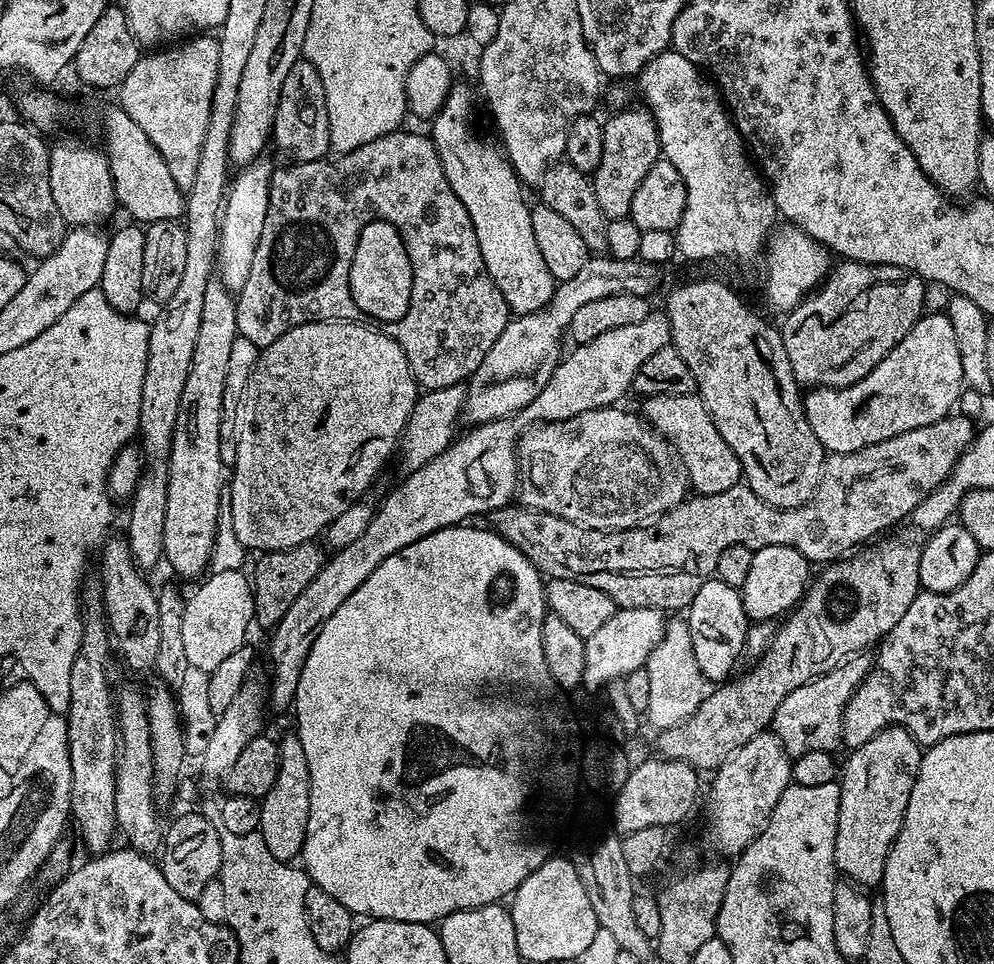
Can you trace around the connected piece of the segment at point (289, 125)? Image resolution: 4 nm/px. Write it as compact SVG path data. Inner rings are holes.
M296 60L294 66L290 66L290 74L286 74L286 82L282 82L282 94L278 98L271 139L286 155L292 156L288 158L296 162L322 160L329 155L332 143L326 98L318 70L314 70L309 60Z

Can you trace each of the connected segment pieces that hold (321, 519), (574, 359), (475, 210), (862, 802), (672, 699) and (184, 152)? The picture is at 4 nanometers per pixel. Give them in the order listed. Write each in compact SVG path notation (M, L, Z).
M312 320L308 324L299 324L290 330L286 330L286 334L282 334L282 338L278 338L269 348L263 349L260 353L260 360L254 366L254 370L248 379L246 390L242 394L242 398L238 402L238 414L236 415L236 463L234 471L231 473L230 483L233 492L233 514L234 514L234 529L238 534L238 541L242 544L244 549L253 550L257 548L257 553L263 554L265 552L277 552L278 550L286 550L290 546L298 546L299 544L306 544L315 541L317 537L323 533L325 528L330 526L330 522L334 522L334 518L338 518L338 514L342 514L342 510L346 510L352 505L353 500L361 499L365 495L364 492L372 484L372 479L380 472L380 467L388 460L388 455L397 451L398 445L404 435L404 427L408 425L410 414L414 410L416 401L418 399L418 385L414 374L410 370L410 362L406 362L406 354L402 350L402 346L398 346L398 342L394 342L394 338L390 338L386 334L382 334L376 328L370 328L367 324L357 324L350 320Z
M649 311L642 322L633 322L630 326L618 326L618 330L606 330L606 334L598 334L598 338L590 338L590 342L576 344L573 352L563 357L557 364L554 374L550 374L550 382L542 389L542 394L530 402L522 416L528 422L547 422L574 418L586 410L595 408L611 408L619 405L624 395L629 395L634 374L638 374L638 366L650 358L650 354L669 347L672 342L672 331L667 315L663 311Z
M460 82L453 83L446 102L431 117L430 124L430 139L438 150L442 170L446 170L446 180L454 194L458 194L458 202L466 206L470 222L474 222L482 262L486 262L494 286L498 286L508 303L509 313L525 316L546 307L556 292L558 281L550 274L538 250L534 226L530 226L532 210L529 201L524 201L522 181L516 177L503 151L495 143L487 144L472 129L471 90Z
M895 727L874 734L874 738L870 738L870 742L851 749L847 755L848 761L845 764L843 761L842 775L838 780L840 809L838 810L838 830L834 842L836 870L854 885L879 885L884 879L886 858L892 849L894 838L898 838L898 830L902 826L902 818L906 814L906 806L910 802L910 790L914 790L914 782L920 769L922 746L905 728Z
M687 619L667 621L662 642L654 646L644 668L650 676L650 702L646 720L653 724L653 729L663 730L686 722L704 701L706 681L702 670L698 670L698 661L694 659L694 642L690 642Z
M196 34L188 39L173 43L163 50L149 51L152 52L149 56L148 53L141 55L130 74L126 74L118 86L118 107L126 110L126 114L138 122L146 138L154 142L158 154L162 154L166 160L166 166L181 190L187 190L190 182L194 182L198 154L202 152L202 138L210 120L214 82L218 78L217 37Z

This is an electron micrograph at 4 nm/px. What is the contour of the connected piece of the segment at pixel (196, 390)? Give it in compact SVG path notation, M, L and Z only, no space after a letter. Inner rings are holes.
M213 278L206 286L206 296L202 298L202 320L198 322L198 338L194 338L190 374L186 374L186 386L182 386L182 402L178 402L178 422L174 422L174 438L168 459L170 474L162 534L163 557L169 560L175 575L180 578L203 577L214 550L219 495L226 482L226 466L218 454L222 390L226 386L226 362L230 362L230 349L237 335L236 296L224 287L219 278Z

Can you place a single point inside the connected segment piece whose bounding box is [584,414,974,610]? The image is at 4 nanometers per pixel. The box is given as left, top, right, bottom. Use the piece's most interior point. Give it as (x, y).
(861, 493)

